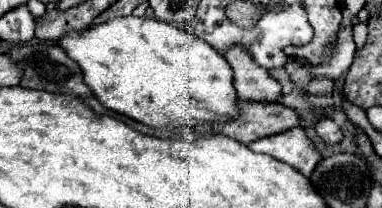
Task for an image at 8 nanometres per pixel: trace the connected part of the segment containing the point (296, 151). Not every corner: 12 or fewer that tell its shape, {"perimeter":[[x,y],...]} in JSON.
{"perimeter":[[301,126],[247,146],[311,176],[321,160]]}

